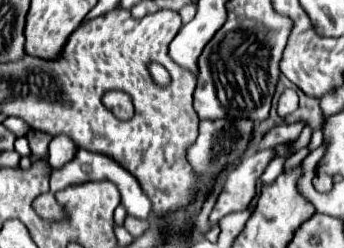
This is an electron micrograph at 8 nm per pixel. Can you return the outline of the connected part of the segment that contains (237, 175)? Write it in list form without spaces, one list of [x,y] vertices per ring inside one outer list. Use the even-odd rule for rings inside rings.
[[[266,149],[256,155],[244,155],[244,159],[238,163],[238,167],[228,173],[224,191],[220,193],[212,215],[210,223],[218,223],[224,215],[242,211],[250,205],[250,201],[256,195],[256,181],[268,167],[268,163],[276,157],[276,149]]]

